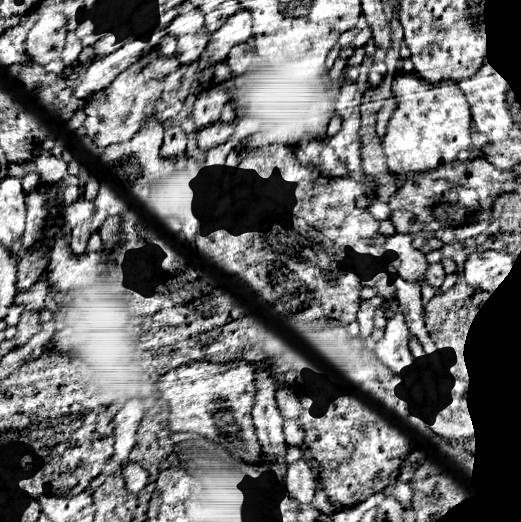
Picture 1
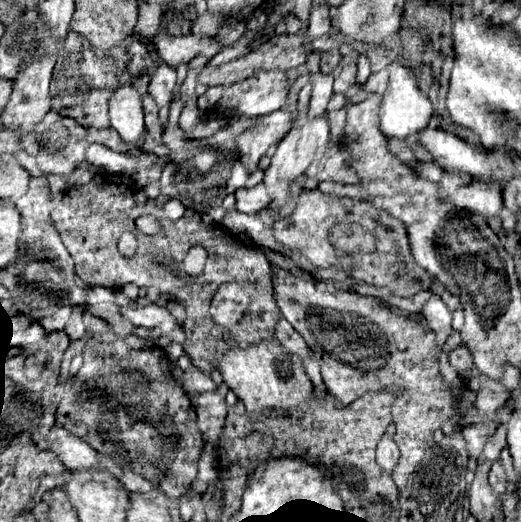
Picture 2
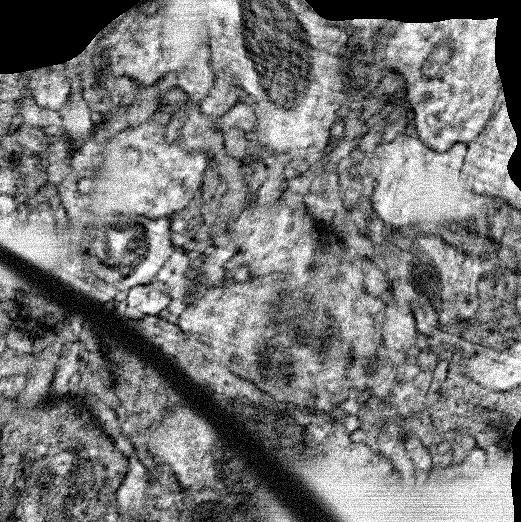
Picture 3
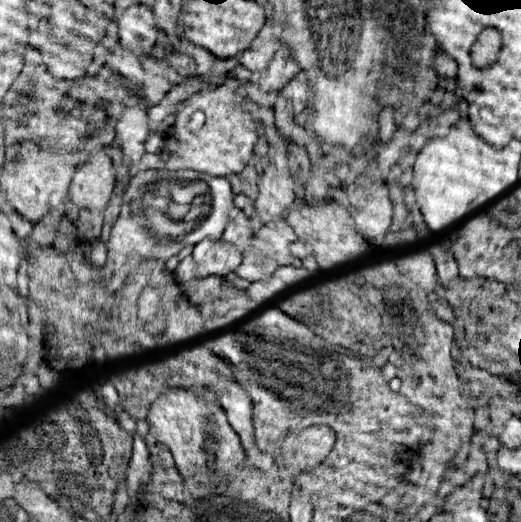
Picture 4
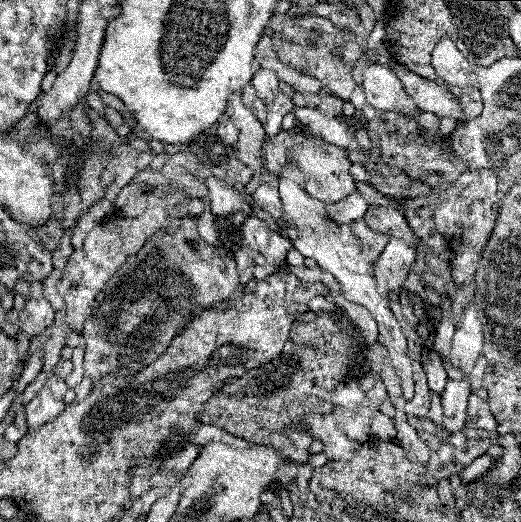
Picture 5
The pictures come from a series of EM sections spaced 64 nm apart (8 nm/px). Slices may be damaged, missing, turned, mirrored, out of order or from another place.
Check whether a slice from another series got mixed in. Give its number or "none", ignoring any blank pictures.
none

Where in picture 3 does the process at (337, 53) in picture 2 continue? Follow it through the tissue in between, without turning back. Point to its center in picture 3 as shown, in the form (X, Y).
(256, 175)

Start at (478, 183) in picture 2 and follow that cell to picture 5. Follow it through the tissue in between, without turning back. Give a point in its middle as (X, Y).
(37, 316)

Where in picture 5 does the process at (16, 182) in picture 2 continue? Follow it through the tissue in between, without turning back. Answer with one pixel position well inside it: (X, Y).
(467, 343)

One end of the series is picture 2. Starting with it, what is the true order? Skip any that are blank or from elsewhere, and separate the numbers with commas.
2, 4, 3, 1, 5

